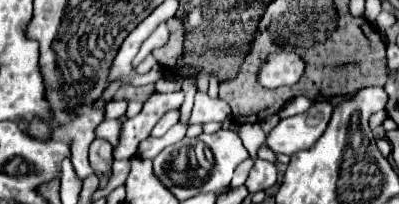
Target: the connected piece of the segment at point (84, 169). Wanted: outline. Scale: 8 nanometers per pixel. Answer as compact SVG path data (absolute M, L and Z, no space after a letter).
M103 109L101 111L89 111L85 115L79 115L69 125L55 129L53 139L71 143L71 161L75 167L75 173L79 179L85 179L93 173L87 161L87 149L89 143L95 139L95 127L103 121Z

